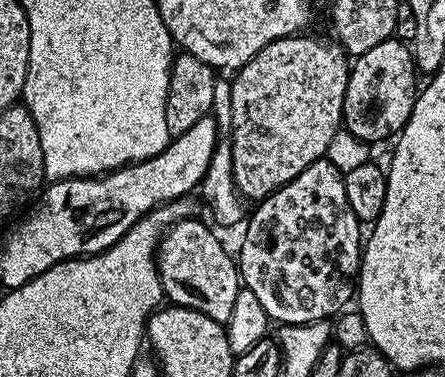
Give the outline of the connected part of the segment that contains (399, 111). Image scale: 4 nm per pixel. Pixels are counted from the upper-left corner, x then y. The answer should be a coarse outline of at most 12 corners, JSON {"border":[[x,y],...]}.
{"border":[[397,39],[350,66],[342,119],[367,143],[401,133],[414,54]]}

